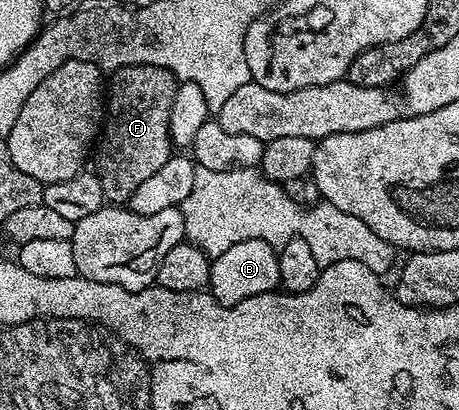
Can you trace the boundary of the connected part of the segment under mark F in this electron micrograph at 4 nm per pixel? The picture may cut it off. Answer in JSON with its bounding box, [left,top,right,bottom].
[93,66,176,203]

